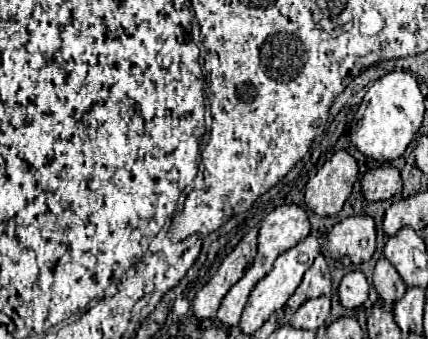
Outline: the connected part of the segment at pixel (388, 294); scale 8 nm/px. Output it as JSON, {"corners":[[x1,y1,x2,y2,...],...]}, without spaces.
{"corners":[[381,257,375,265,375,273,373,273,373,285,379,293,379,297,385,301,385,303,395,303,399,301,405,291,407,291,407,285,405,281,401,279,401,275,397,273,397,269,385,259]]}

